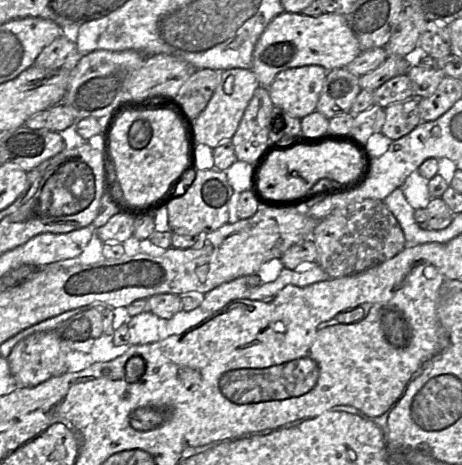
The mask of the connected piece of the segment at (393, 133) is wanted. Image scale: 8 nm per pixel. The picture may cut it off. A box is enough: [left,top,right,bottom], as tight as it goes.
[381,98,422,141]

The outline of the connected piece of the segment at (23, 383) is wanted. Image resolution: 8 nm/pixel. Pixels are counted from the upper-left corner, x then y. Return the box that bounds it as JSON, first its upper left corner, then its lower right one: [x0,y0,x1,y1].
[7,330,67,387]

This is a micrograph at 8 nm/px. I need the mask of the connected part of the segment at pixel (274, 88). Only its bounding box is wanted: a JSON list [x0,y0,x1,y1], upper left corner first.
[268,65,327,119]

